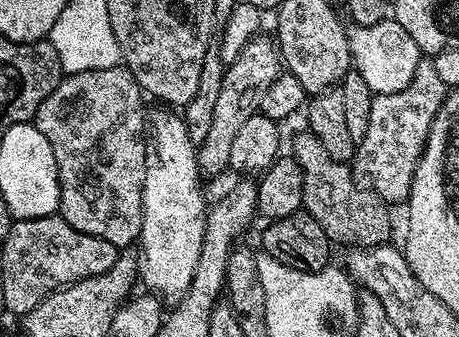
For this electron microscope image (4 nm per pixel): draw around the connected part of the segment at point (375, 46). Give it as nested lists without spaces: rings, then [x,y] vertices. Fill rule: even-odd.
[[[387,18],[371,27],[352,25],[346,33],[352,67],[362,75],[374,95],[398,93],[410,85],[421,59],[421,51],[411,34],[396,20]]]

